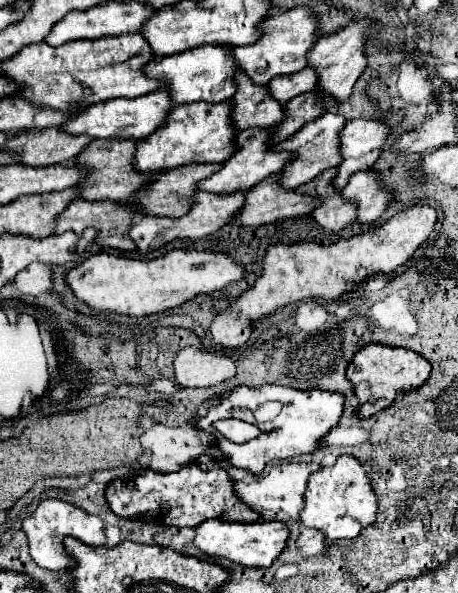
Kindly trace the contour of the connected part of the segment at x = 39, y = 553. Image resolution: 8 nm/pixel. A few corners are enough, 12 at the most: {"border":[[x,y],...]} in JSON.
{"border":[[62,499],[24,517],[32,559],[50,571],[74,561],[62,539],[104,545],[104,521]]}

